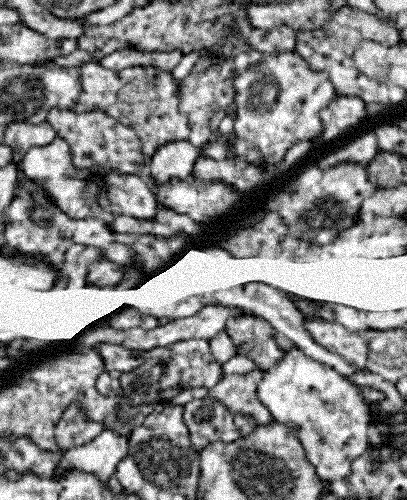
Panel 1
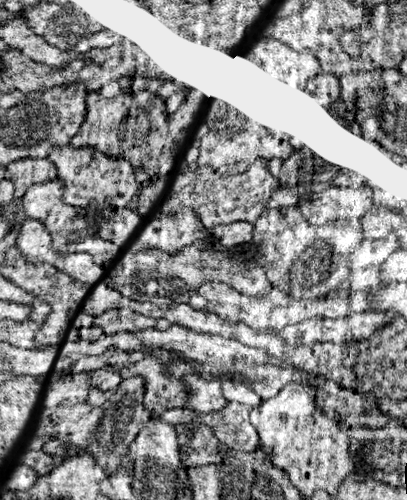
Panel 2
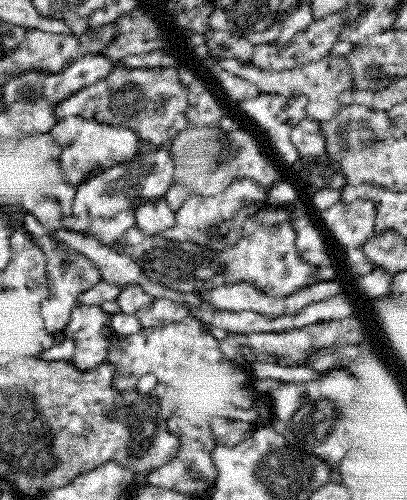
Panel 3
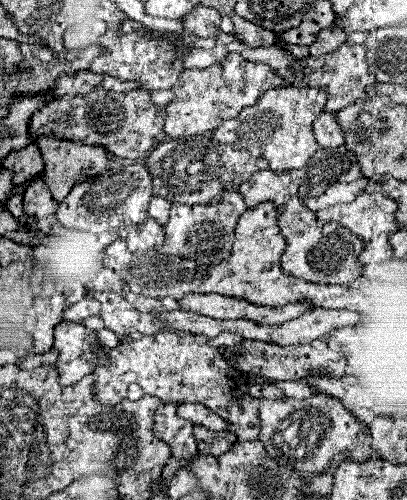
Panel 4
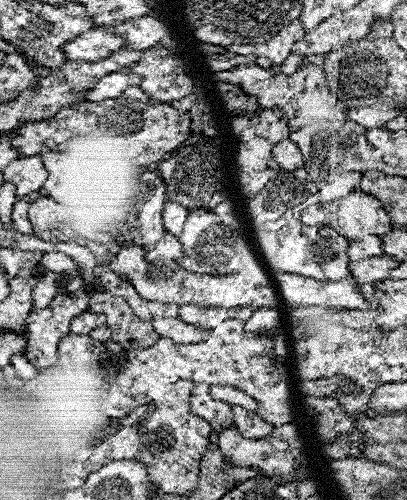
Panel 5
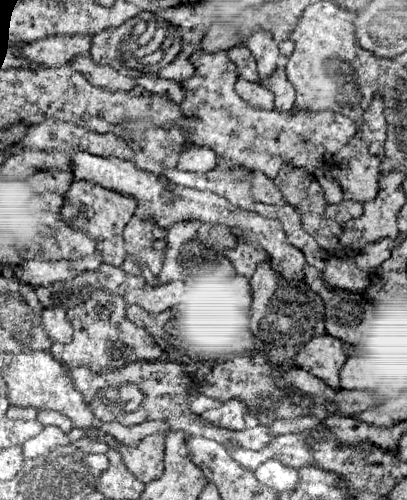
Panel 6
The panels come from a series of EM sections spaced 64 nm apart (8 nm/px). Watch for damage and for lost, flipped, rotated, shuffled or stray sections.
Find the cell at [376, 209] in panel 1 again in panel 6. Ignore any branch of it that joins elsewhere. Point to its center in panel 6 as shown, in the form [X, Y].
[53, 201]

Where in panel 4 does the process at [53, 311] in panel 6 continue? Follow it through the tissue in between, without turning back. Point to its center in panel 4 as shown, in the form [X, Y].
[327, 133]

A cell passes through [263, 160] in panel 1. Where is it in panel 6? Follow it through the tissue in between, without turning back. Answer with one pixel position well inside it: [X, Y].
[103, 337]

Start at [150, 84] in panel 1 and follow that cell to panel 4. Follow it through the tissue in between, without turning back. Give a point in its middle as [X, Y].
[127, 125]

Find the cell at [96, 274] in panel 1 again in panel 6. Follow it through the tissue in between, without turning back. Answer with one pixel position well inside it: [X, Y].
[344, 211]

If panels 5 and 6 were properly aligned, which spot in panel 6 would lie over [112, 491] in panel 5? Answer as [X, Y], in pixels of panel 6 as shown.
[388, 30]

